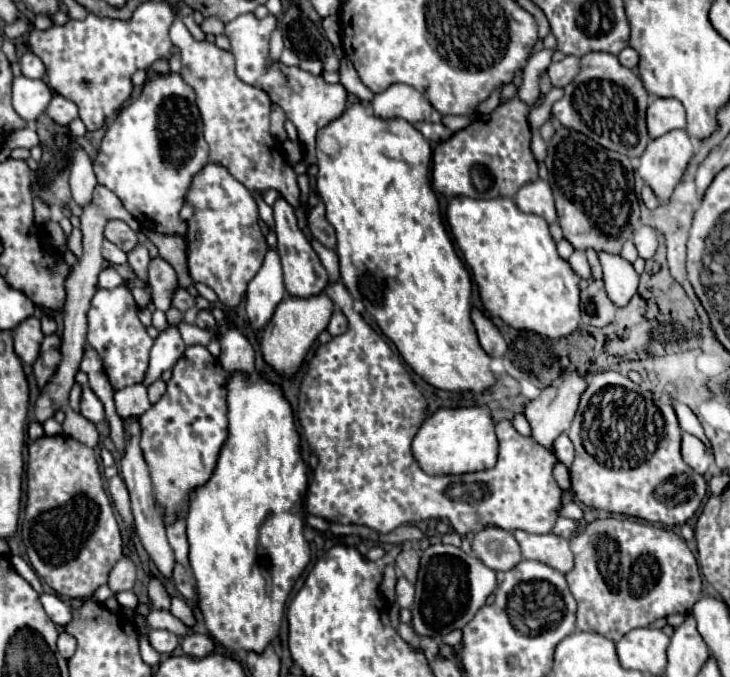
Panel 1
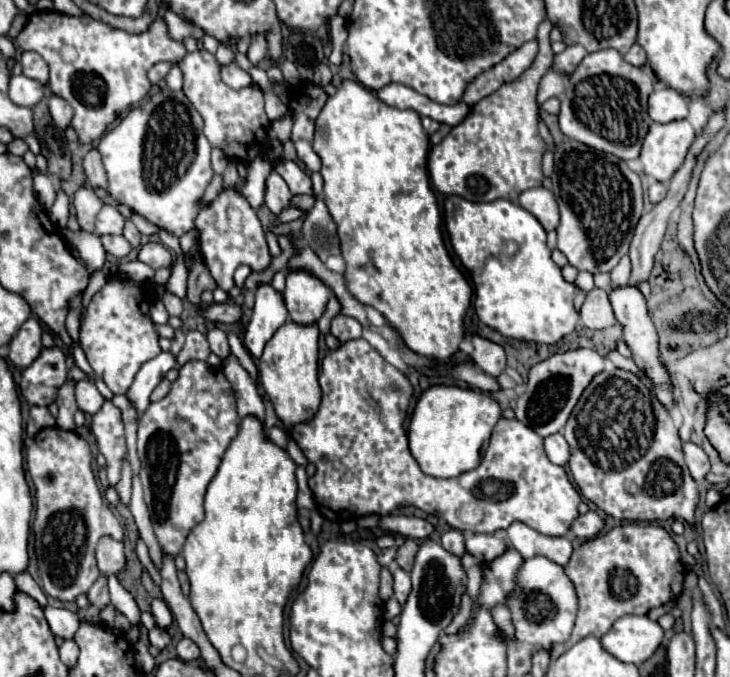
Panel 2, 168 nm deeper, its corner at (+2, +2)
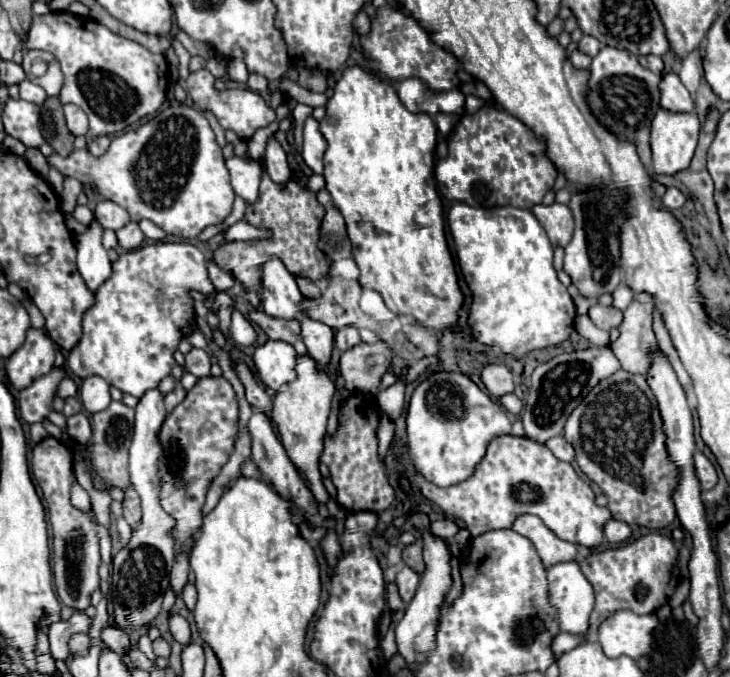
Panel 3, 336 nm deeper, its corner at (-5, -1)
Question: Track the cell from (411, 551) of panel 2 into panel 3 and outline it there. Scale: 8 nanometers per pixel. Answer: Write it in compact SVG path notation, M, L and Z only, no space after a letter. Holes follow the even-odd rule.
M412 543L412 545L406 545L404 551L402 551L402 559L408 567L412 567L418 575L424 571L424 561L422 561L422 545L418 543Z

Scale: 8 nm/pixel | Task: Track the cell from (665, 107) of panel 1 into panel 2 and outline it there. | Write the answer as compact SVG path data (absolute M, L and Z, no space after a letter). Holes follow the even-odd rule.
M659 88L649 96L649 116L655 122L673 122L687 116L687 100L679 90Z

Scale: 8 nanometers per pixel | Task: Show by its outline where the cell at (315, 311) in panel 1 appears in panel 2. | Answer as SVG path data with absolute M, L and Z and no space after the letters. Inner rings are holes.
M295 322L283 324L275 336L267 342L265 352L259 360L259 380L265 388L277 418L283 422L287 430L295 424L309 422L317 412L321 402L321 386L319 386L319 330L317 326L299 326Z

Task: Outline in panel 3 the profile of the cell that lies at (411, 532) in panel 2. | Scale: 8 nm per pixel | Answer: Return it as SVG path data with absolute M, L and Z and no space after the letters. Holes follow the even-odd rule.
M442 519L442 521L432 521L428 531L436 537L442 537L442 539L452 539L456 533L458 533L458 525L452 521L452 519Z

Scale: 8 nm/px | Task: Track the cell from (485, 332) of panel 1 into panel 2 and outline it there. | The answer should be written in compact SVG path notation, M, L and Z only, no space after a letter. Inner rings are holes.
M473 336L473 348L475 352L471 354L471 358L485 374L499 376L505 370L505 352L499 344Z

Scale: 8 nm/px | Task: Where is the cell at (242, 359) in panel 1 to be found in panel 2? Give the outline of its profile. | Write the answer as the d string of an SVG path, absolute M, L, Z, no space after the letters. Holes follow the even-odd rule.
M231 356L231 358L225 360L223 372L225 372L225 378L233 386L233 392L235 392L235 398L237 398L239 418L255 416L265 426L265 406L263 406L263 400L261 400L261 396L257 392L257 386L253 384L253 380L243 370L243 366L237 362L235 356Z

